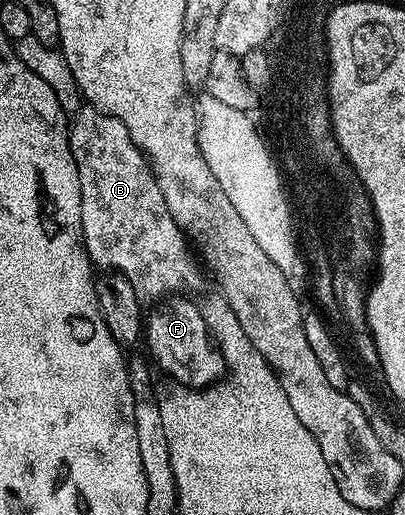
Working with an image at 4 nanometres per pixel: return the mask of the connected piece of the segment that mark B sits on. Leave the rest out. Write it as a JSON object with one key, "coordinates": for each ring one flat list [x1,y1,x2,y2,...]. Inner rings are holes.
{"coordinates":[[82,106,72,116,69,126,72,158,80,174,82,241,86,243,91,265,99,269,102,267,102,270,113,270,117,275,128,278,128,282,132,282,132,290,136,290,139,300,143,302,158,302,171,294,185,293,185,288,196,287,199,265,192,255,188,237,172,218,164,202,164,194,160,194,158,179,150,168,150,161,146,159,146,153,132,142,124,122,104,114,99,108]]}

